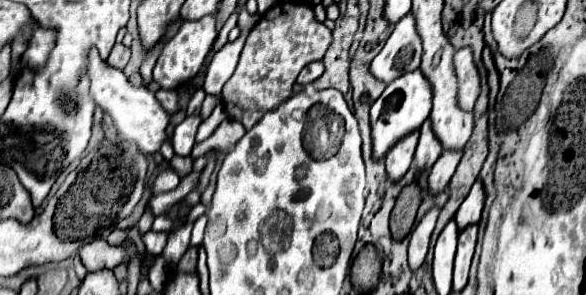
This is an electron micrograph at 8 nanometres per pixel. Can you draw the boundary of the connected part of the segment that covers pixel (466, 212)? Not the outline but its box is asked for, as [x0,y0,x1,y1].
[455,179,485,229]

